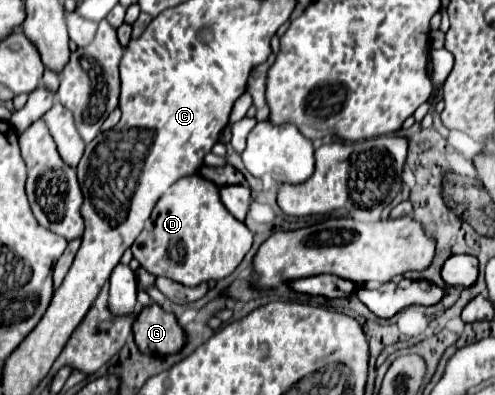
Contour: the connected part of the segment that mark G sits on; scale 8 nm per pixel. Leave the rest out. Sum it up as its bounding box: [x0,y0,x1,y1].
[134,304,186,356]

